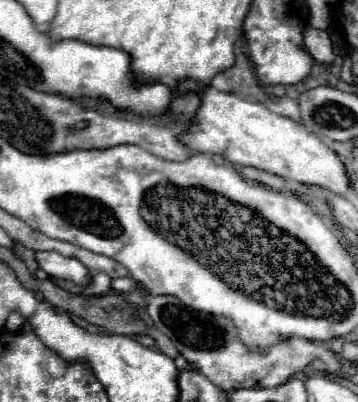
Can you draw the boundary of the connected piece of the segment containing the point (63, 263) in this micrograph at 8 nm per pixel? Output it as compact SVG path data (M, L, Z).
M36 252L36 262L48 276L72 280L76 284L90 282L90 270L86 270L86 266L82 266L78 260L66 258L58 252Z

